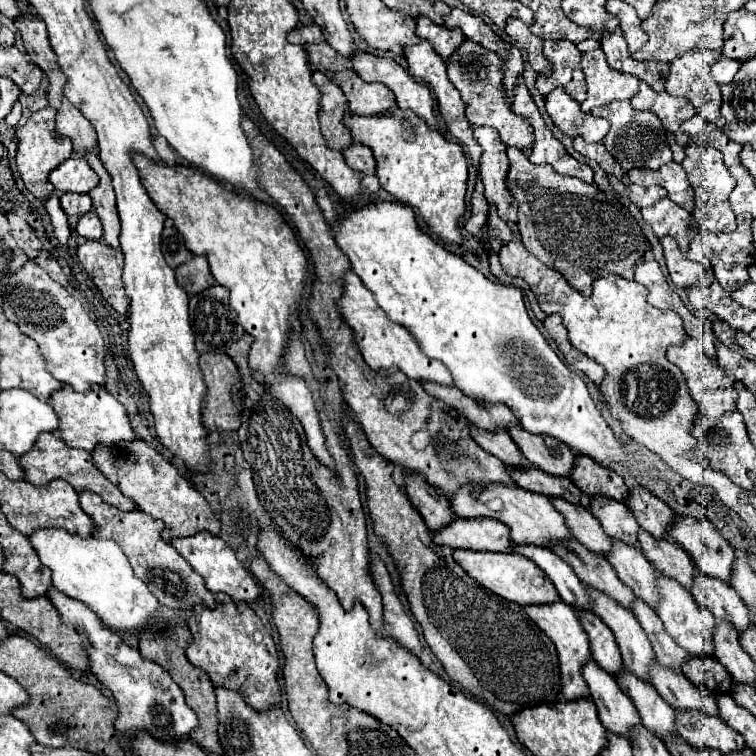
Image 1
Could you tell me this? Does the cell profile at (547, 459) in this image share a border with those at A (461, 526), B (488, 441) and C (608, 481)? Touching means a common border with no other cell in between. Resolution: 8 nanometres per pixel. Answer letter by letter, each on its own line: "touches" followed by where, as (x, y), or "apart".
A: apart
B: touches (517, 446)
C: touches (573, 466)

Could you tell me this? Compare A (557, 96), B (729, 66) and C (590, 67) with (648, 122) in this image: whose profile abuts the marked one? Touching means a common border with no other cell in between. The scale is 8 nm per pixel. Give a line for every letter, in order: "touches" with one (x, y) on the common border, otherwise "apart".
A: touches (603, 118)
B: apart
C: touches (609, 103)

